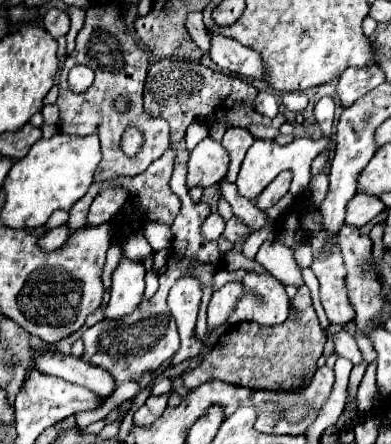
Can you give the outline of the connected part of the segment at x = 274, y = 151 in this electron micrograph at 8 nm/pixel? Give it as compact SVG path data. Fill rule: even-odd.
M257 138L251 148L247 150L247 156L241 164L241 172L239 172L239 178L237 178L237 188L239 188L239 194L243 194L247 200L255 200L269 184L271 180L283 172L283 170L293 170L293 180L290 186L290 193L293 196L299 196L303 194L303 190L307 188L309 184L309 166L311 166L311 160L323 150L323 148L331 148L335 150L335 144L329 142L329 140L311 140L311 138L295 138L291 144L277 144L275 140L261 140Z

